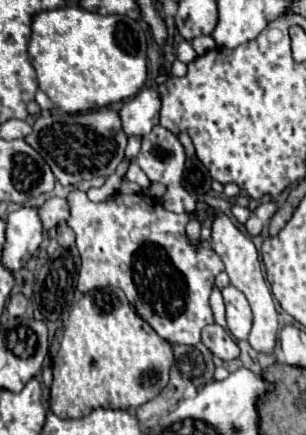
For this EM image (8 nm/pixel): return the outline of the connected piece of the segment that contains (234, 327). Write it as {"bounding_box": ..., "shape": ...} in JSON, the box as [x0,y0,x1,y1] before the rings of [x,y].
{"bounding_box":[223,285,251,339],"shape":[[[233,285],[225,287],[223,291],[223,301],[227,309],[227,329],[235,339],[247,339],[251,331],[251,307],[245,299],[245,295],[235,289]]]}

